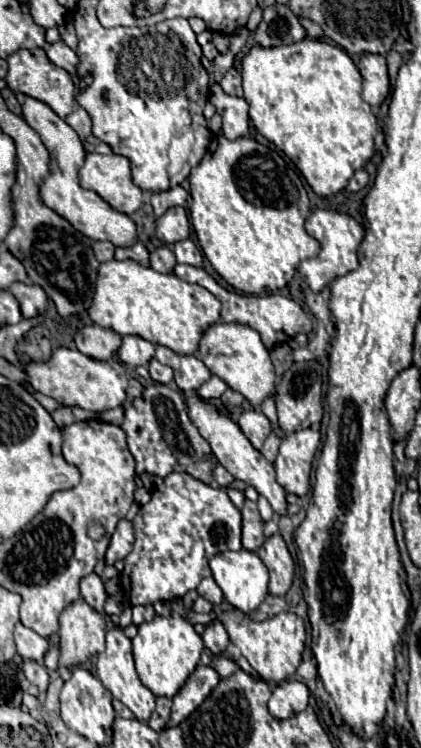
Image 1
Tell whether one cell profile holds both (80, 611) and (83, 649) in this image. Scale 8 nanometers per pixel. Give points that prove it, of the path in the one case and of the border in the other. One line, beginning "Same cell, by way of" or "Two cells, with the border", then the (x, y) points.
Same cell, by way of (77, 621)

